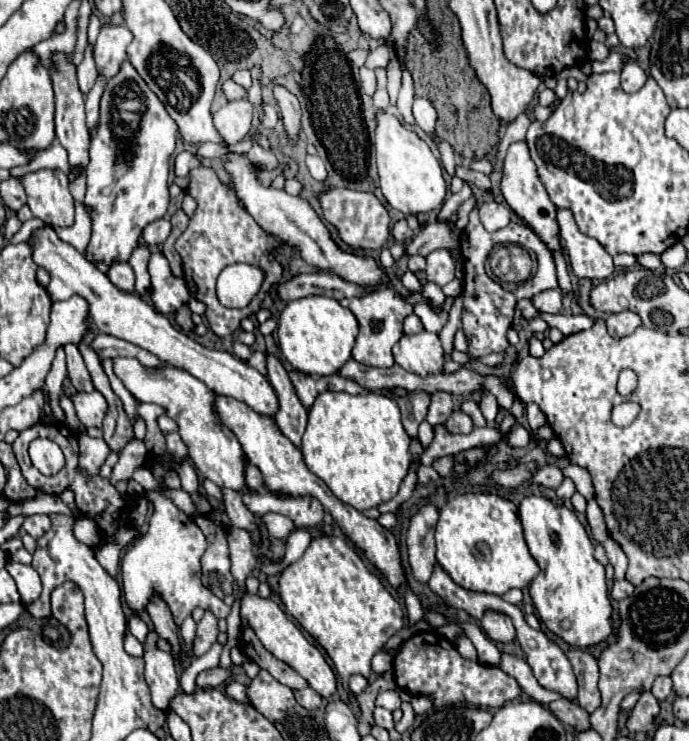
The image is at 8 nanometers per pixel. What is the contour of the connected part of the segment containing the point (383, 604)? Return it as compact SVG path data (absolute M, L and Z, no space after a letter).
M315 536L305 554L279 574L279 598L287 614L325 648L345 688L349 676L371 674L373 654L405 626L397 600L367 570L355 546L337 536Z

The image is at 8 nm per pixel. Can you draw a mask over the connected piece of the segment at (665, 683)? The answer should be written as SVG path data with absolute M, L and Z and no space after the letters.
M661 676L661 678L657 678L655 680L655 684L653 684L653 696L657 698L657 700L665 700L665 698L669 698L671 696L671 678L669 676Z

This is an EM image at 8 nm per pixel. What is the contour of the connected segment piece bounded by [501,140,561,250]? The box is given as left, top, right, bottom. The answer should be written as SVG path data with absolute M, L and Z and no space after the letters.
M525 140L513 142L507 150L505 156L505 168L503 168L503 180L501 180L501 192L507 200L507 204L517 212L519 218L527 220L529 226L535 230L535 234L547 244L549 250L561 250L561 240L559 240L559 226L555 220L555 204L549 200L547 190L543 188L535 162L529 156L529 148Z

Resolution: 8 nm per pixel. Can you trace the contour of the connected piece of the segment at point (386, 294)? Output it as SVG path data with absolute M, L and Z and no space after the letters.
M379 288L361 298L341 300L341 306L349 308L359 322L359 336L353 348L353 358L377 368L389 368L395 362L391 348L403 336L403 318L413 314L413 306L405 302L405 298L395 288Z

